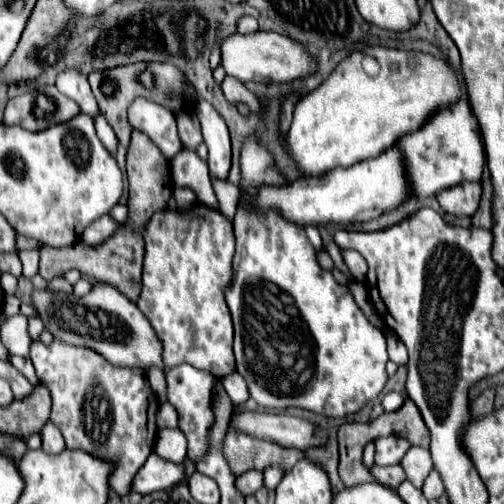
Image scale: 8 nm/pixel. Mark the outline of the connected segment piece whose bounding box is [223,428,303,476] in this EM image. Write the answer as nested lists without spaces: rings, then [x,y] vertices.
[[[233,428],[227,430],[223,452],[235,476],[247,470],[263,472],[269,464],[281,464],[285,470],[289,470],[297,460],[303,458],[303,452],[297,448],[281,448],[277,444],[263,442]]]

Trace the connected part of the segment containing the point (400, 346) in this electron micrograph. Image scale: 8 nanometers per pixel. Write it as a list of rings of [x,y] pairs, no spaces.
[[[389,334],[387,350],[389,350],[389,358],[395,364],[405,364],[407,362],[407,348],[405,348],[405,344],[395,334]]]

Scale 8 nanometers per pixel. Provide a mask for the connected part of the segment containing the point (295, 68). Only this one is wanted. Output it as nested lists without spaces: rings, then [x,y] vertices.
[[[257,30],[253,34],[231,34],[225,38],[225,46],[221,46],[223,50],[223,58],[221,64],[225,66],[225,72],[229,76],[239,78],[241,82],[293,82],[299,80],[311,72],[317,70],[317,64],[313,60],[313,56],[309,52],[303,50],[301,44],[297,44],[295,40],[275,34],[275,32],[263,32]]]

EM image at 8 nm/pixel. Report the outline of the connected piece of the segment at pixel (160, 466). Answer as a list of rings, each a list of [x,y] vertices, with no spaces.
[[[155,452],[139,468],[131,482],[131,494],[151,494],[177,484],[183,478],[183,466],[159,458]]]

